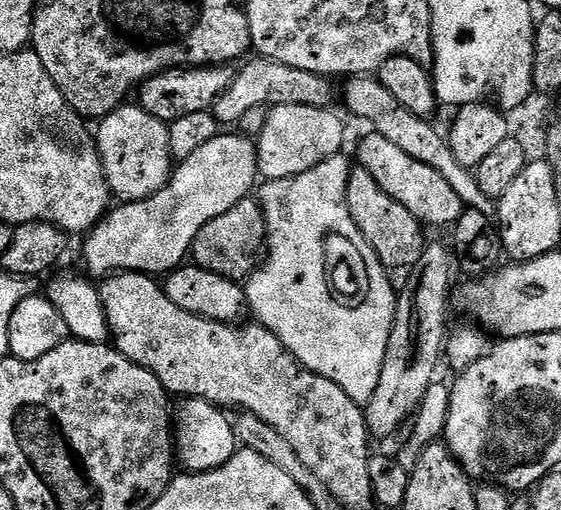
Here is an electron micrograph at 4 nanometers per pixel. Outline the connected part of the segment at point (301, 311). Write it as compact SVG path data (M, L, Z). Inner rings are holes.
M343 154L330 157L322 161L314 169L310 169L301 175L295 175L289 179L270 179L259 188L258 202L264 210L264 220L268 226L268 237L266 240L266 258L257 266L252 273L252 278L246 283L246 303L256 314L255 322L265 327L282 343L290 354L307 370L314 374L334 381L335 385L340 385L349 394L350 400L361 405L367 405L374 389L378 389L378 377L382 373L382 361L386 361L386 345L390 341L390 329L394 321L396 312L397 291L390 285L374 249L362 237L358 225L354 225L354 217L350 217L348 206L346 205L346 185L348 184L348 172L350 163L344 160Z

